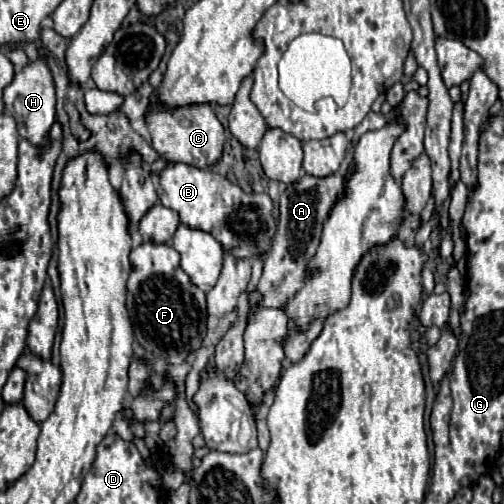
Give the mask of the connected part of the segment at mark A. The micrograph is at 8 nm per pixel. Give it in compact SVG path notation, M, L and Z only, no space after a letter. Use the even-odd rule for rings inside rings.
M335 172L325 178L303 174L297 182L289 184L287 190L281 194L279 226L259 282L261 290L265 290L265 298L261 304L283 306L305 286L305 280L309 276L309 262L315 256L317 246L321 242L323 224L329 218L329 212L335 206L335 202L345 194L345 178L347 176L343 172Z

